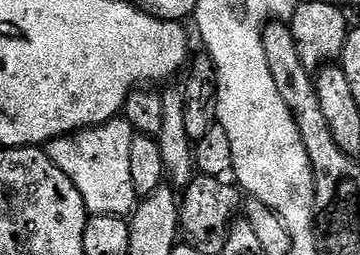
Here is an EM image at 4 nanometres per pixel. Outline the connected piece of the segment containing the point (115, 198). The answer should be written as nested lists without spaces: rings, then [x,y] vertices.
[[[125,117],[109,119],[98,127],[88,127],[72,135],[61,135],[45,144],[50,160],[80,189],[90,215],[129,216],[136,206],[132,185],[131,150],[135,129]]]

